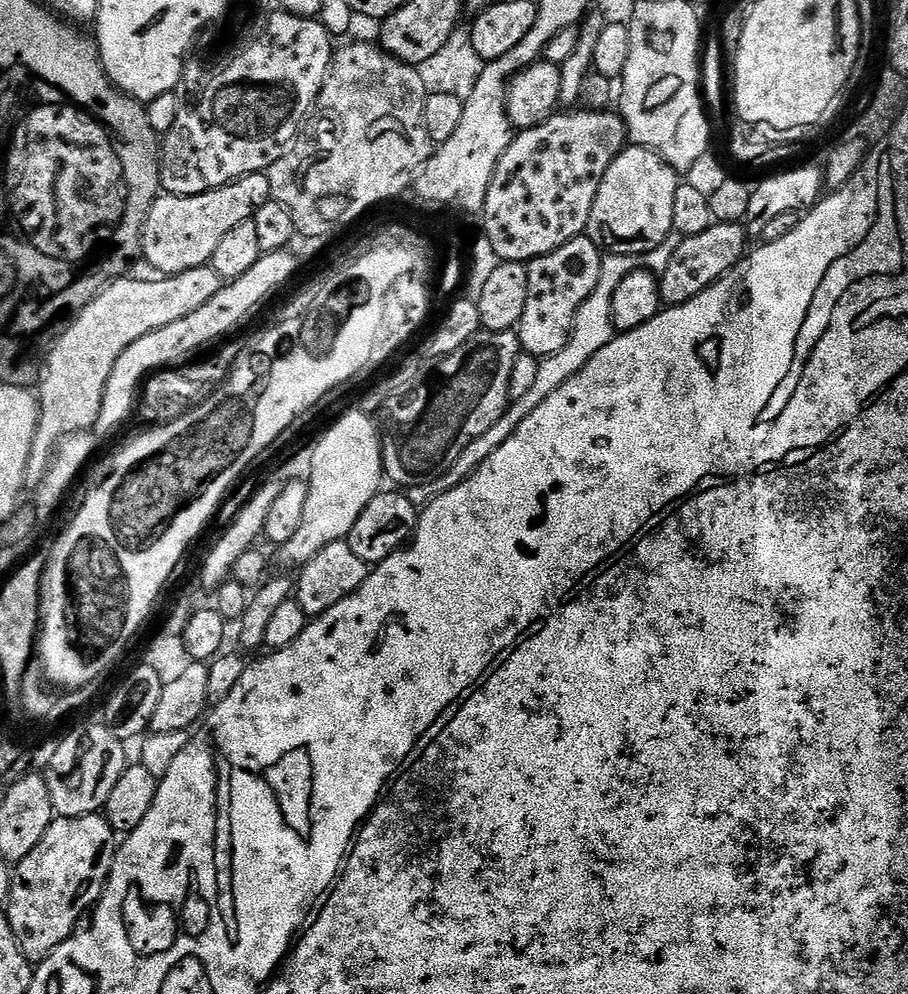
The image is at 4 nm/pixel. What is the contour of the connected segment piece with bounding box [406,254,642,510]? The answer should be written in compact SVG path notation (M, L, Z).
M608 254L603 257L602 270L598 274L598 286L594 286L594 294L590 294L590 298L586 298L586 302L582 302L582 306L578 306L570 342L566 342L566 346L562 346L562 350L558 350L558 354L550 354L540 360L538 374L535 375L529 392L523 398L511 401L508 409L502 414L502 418L498 418L498 422L494 422L494 426L490 426L490 430L486 430L486 434L482 434L482 438L470 442L470 446L466 446L466 450L462 450L462 454L458 454L454 466L450 466L450 470L446 470L446 474L442 474L437 480L431 480L422 486L407 489L406 494L417 510L423 509L434 498L446 494L446 490L454 490L454 486L458 486L466 480L475 468L482 466L482 462L486 462L490 458L490 454L494 454L494 450L498 450L498 446L502 446L506 442L506 438L510 438L510 434L514 434L514 430L518 430L518 426L526 417L534 414L534 410L538 410L538 406L542 406L542 402L546 402L546 398L550 398L550 394L554 394L554 390L558 390L563 384L570 382L570 378L574 378L574 374L578 374L578 370L582 370L582 366L586 366L586 362L590 362L590 358L594 358L594 354L598 354L598 350L602 350L602 346L606 346L612 340L614 329L610 318L610 298L614 294L614 290L618 290L618 282L622 282L622 278L626 278L626 274L641 267L641 264L641 257L638 256Z

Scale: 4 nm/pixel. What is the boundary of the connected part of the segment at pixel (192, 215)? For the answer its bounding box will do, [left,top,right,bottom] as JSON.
[143,172,271,276]

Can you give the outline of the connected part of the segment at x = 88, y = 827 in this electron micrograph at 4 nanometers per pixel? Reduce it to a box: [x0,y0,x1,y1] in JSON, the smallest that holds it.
[6,815,117,962]

